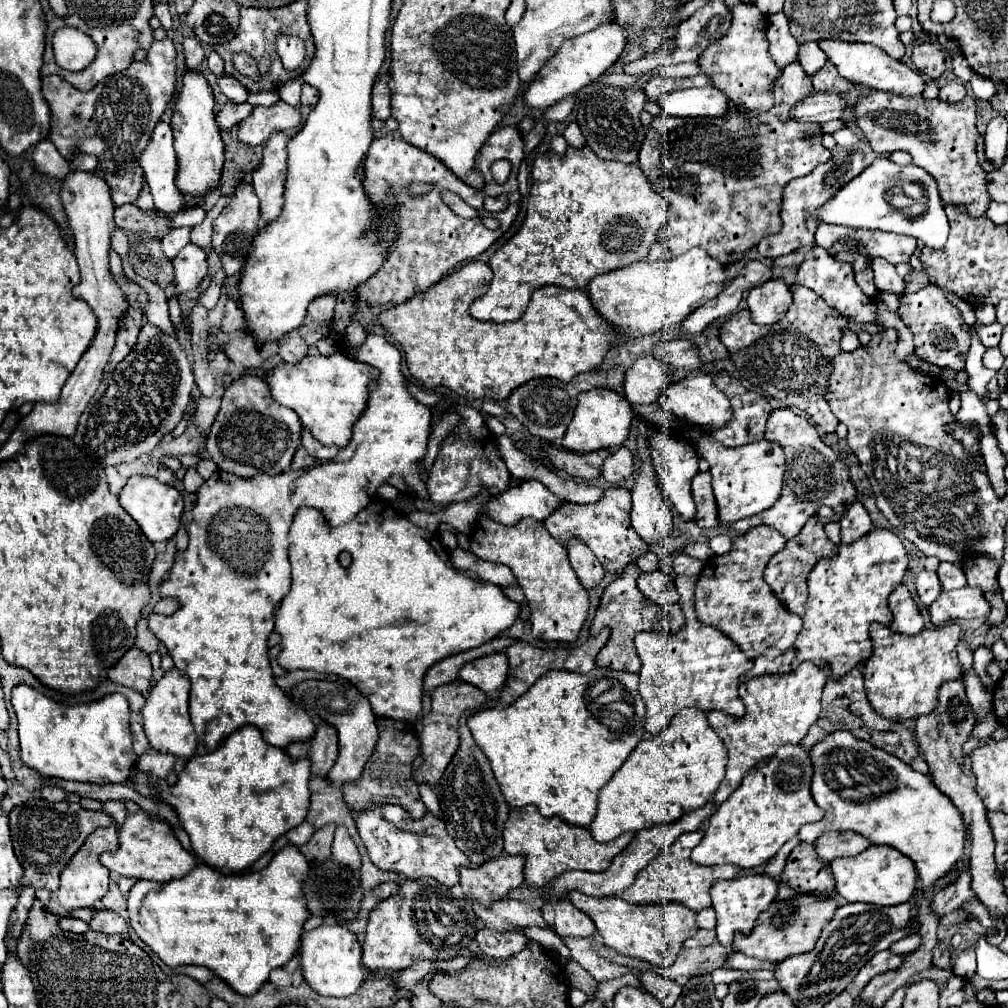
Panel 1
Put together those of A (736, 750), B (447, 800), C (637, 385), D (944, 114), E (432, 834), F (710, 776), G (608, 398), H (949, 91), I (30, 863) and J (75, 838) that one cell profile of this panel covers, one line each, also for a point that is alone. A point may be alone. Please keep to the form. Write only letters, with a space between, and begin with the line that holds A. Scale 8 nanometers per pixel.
A
B
C
D
E
F
G
H
I J

